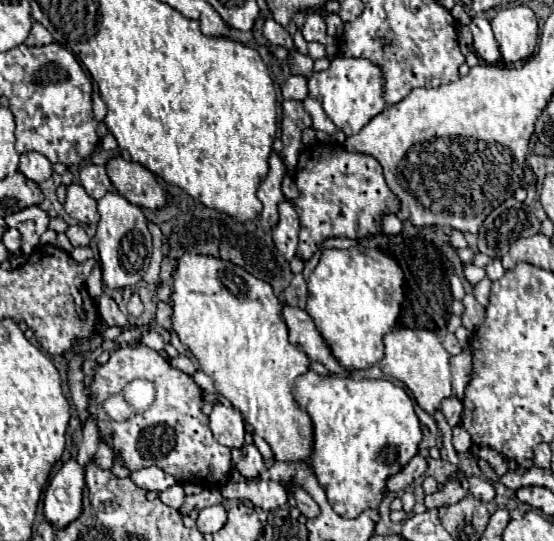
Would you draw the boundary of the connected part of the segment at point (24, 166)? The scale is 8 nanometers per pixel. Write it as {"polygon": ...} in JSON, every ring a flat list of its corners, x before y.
{"polygon":[[26,152,26,154,22,154,18,170,26,178,30,178,30,180,34,180,38,184,48,180,52,176,52,164,50,164,50,160,46,156,38,154,38,152]]}

